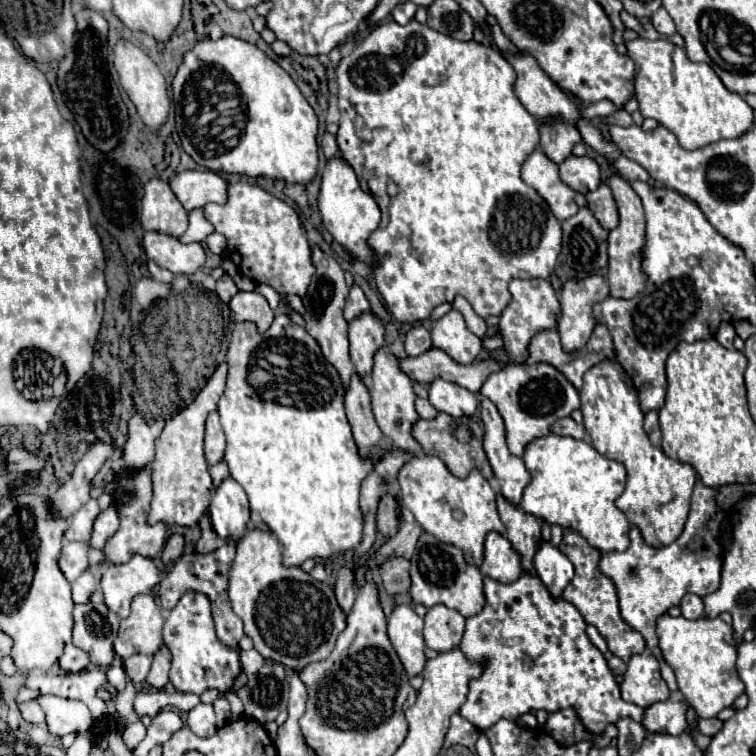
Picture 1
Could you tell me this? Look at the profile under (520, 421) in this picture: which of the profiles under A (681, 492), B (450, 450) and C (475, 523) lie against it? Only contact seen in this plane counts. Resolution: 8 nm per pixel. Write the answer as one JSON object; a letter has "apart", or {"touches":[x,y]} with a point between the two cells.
{"A":{"touches":[579,399]},"B":"apart","C":"apart"}

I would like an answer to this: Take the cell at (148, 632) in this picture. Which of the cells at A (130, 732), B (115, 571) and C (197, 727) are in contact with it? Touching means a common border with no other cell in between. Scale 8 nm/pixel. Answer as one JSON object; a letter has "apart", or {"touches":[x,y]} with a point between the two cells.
{"A":"apart","B":{"touches":[132,601]},"C":"apart"}

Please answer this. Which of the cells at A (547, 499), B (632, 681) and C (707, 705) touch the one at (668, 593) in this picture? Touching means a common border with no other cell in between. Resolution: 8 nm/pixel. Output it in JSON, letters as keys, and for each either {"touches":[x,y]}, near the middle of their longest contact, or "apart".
{"A":{"touches":[623,550]},"B":{"touches":[660,671]},"C":{"touches":[662,653]}}

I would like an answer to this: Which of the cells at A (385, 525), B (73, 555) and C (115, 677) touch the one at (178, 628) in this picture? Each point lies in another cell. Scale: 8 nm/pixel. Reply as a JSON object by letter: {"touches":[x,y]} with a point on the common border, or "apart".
{"A":"apart","B":"apart","C":"apart"}

